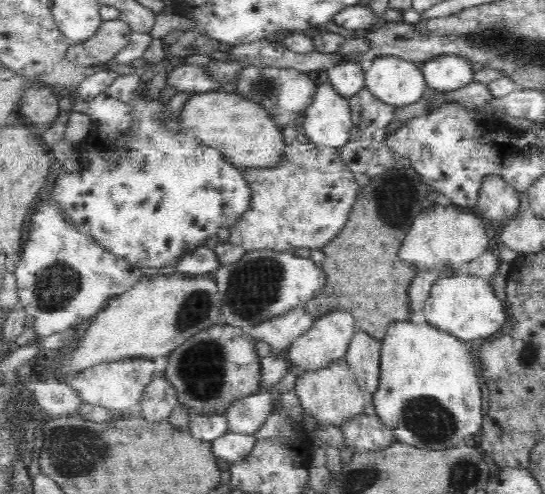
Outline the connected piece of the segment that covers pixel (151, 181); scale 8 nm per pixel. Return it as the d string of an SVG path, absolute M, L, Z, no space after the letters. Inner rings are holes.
M140 73L134 75L118 75L116 80L114 80L102 94L98 94L98 96L96 96L94 100L90 100L90 102L84 102L79 96L75 95L75 103L72 106L72 110L90 116L90 119L92 119L92 128L85 140L79 146L74 146L74 149L79 153L79 170L74 173L62 172L54 184L54 190L50 198L57 204L60 204L63 210L66 210L66 212L64 212L65 216L69 218L69 222L71 222L77 230L80 230L80 232L86 234L86 236L92 236L96 242L100 242L100 245L104 246L104 248L108 248L115 256L124 258L126 262L132 266L161 269L168 266L177 266L178 260L184 257L184 254L194 252L195 248L204 245L206 240L210 238L210 236L218 234L221 228L229 229L234 226L234 224L242 218L242 214L246 213L246 210L250 208L252 193L250 193L250 189L248 189L246 179L243 177L240 167L230 164L225 156L221 156L218 150L211 146L202 145L197 138L190 138L188 135L180 134L179 124L177 123L178 112L174 112L173 115L170 115L165 120L163 125L160 125L165 105L159 102L159 96L149 96L149 90L147 90L149 83L143 85L139 74ZM140 88L147 90L147 92L143 95L138 95Z

